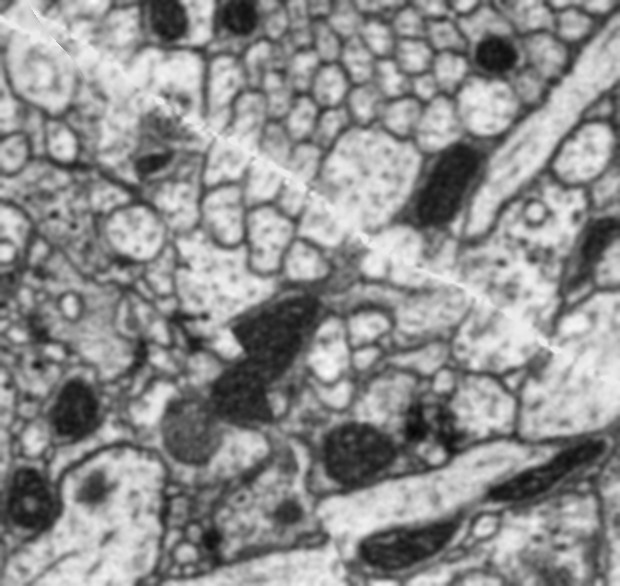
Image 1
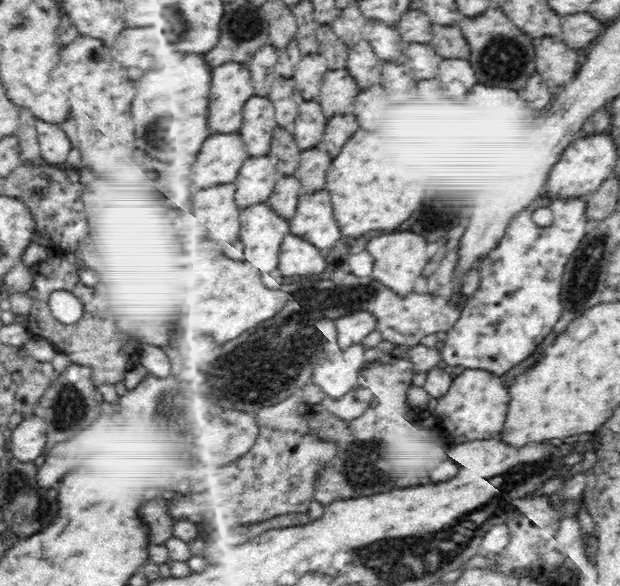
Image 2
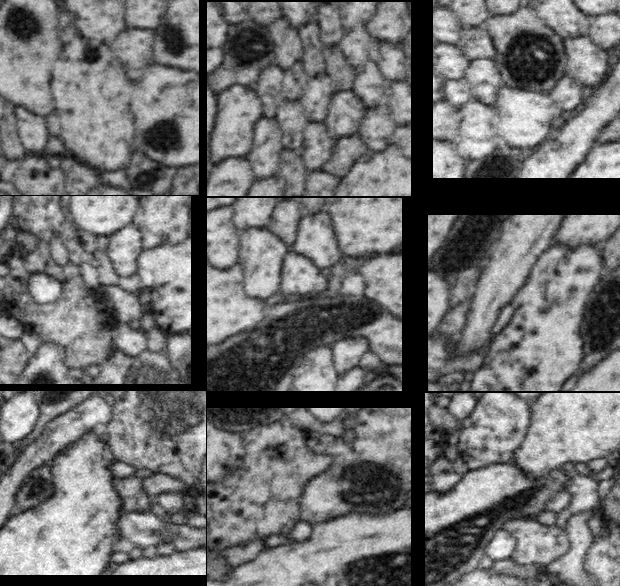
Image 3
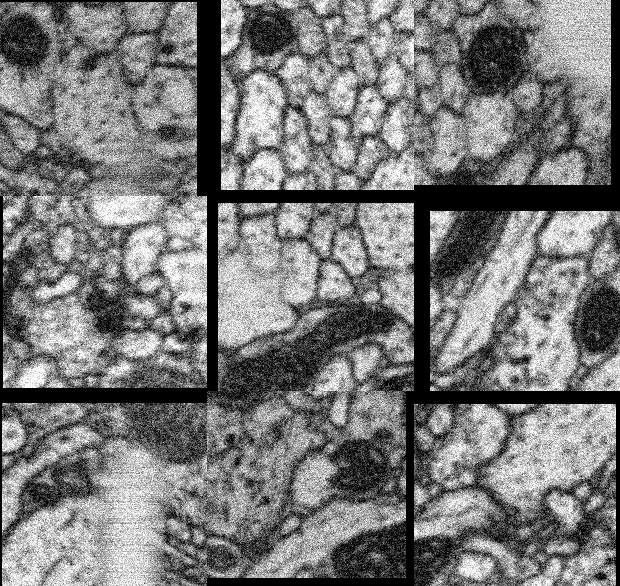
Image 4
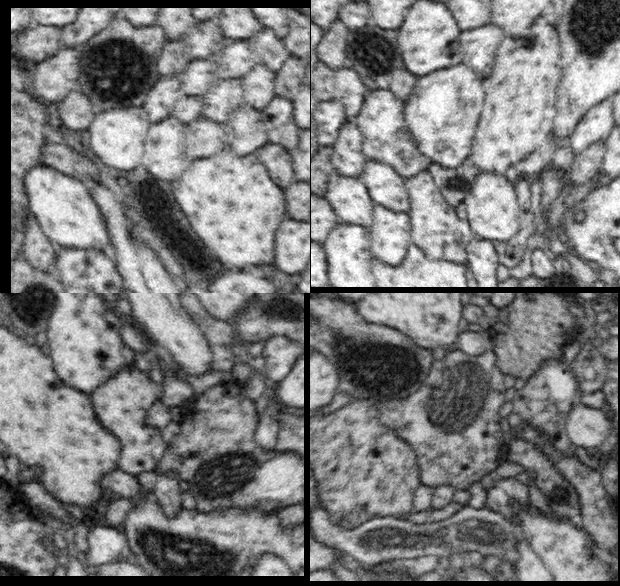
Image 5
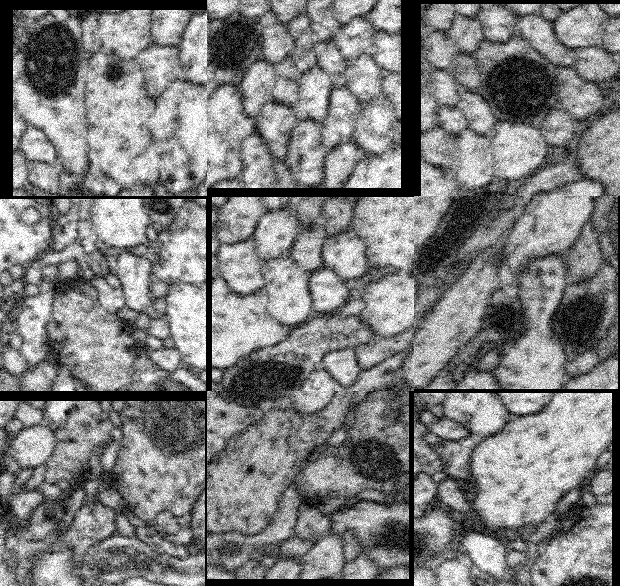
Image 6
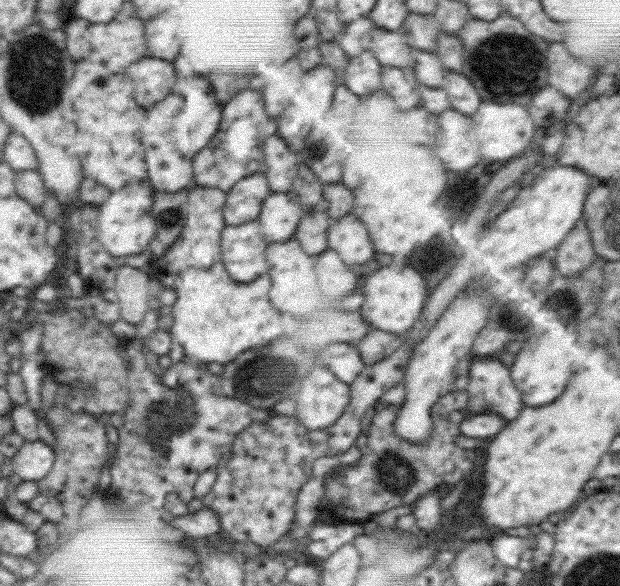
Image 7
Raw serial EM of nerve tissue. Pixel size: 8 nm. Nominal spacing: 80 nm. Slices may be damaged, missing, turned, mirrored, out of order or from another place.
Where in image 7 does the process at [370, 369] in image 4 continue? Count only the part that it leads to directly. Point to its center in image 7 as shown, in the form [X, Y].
[343, 359]

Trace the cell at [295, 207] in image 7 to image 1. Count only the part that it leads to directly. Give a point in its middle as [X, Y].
[263, 183]

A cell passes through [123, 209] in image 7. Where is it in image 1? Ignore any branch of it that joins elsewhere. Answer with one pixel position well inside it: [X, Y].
[139, 234]

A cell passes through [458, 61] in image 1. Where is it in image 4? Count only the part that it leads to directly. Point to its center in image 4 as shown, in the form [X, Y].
[455, 91]

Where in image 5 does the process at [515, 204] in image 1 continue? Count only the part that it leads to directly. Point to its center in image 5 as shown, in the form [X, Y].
[82, 335]

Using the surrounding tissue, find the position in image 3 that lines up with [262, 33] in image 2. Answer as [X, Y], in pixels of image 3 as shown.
[269, 51]

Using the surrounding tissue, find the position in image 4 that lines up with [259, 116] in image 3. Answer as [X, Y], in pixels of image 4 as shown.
[285, 100]

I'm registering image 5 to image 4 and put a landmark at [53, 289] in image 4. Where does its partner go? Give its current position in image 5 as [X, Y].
[540, 299]

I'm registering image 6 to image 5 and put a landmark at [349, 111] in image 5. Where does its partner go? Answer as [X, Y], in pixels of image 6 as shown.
[257, 109]

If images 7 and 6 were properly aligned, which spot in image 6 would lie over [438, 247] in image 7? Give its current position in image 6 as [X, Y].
[430, 256]

